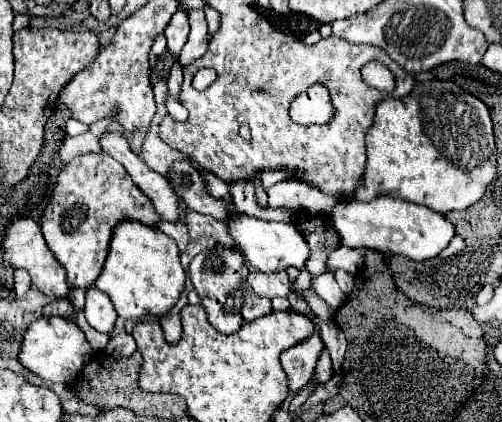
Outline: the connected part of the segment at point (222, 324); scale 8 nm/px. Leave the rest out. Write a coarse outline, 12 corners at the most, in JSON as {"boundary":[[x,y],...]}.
{"boundary":[[235,248],[189,264],[209,324],[235,334],[271,312]]}

